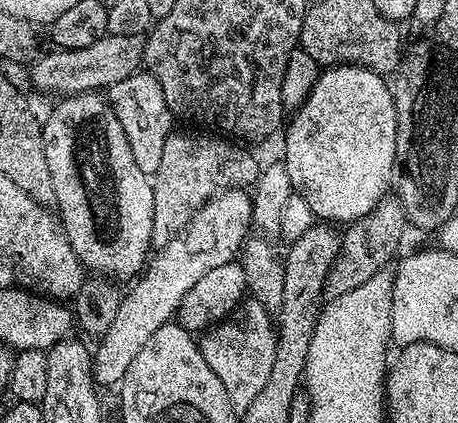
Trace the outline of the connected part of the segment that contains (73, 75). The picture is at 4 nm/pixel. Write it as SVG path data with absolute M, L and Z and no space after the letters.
M106 35L91 43L91 47L54 48L52 52L42 52L32 62L28 72L30 71L29 77L33 80L34 87L41 93L57 93L56 95L92 93L107 91L115 83L123 83L123 79L138 72L143 65L145 41L135 35Z

